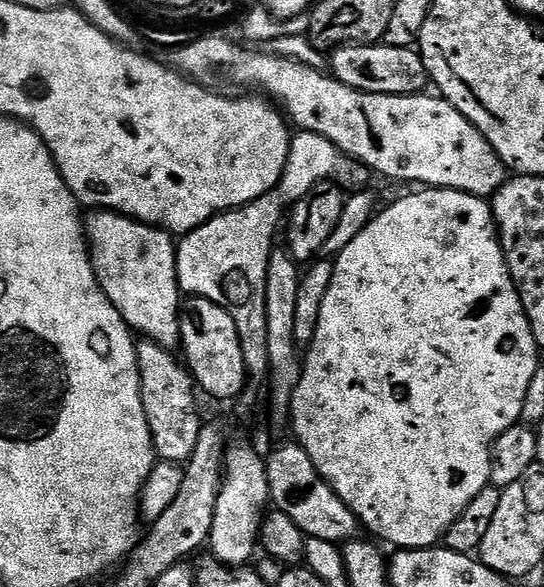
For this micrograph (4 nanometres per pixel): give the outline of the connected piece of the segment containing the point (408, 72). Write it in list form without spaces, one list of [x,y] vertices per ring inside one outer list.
[[[339,46],[329,58],[333,77],[348,88],[356,88],[360,92],[404,96],[423,93],[428,86],[428,75],[421,54],[408,46]]]

